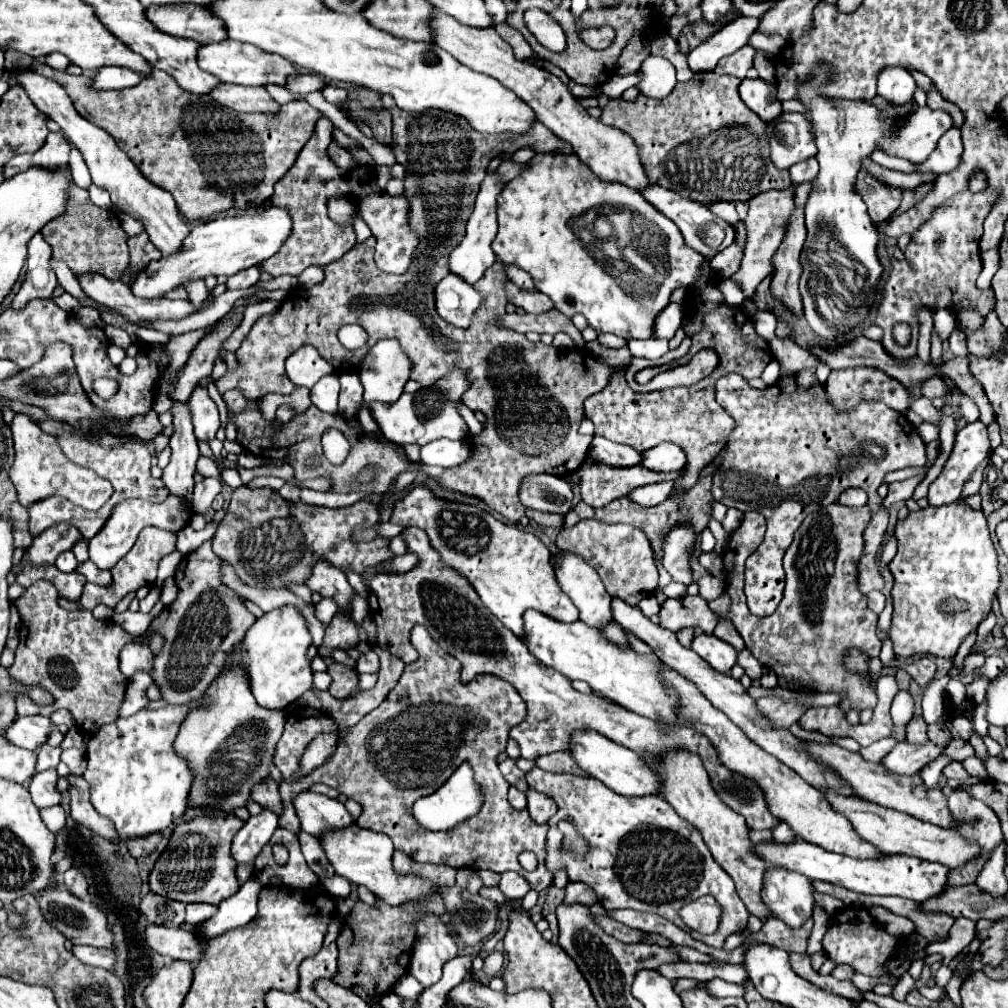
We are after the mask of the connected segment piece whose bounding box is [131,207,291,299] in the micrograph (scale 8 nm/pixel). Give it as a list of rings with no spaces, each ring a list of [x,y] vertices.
[[[269,207],[263,213],[255,215],[223,217],[209,223],[201,223],[193,227],[179,253],[153,261],[145,271],[137,275],[131,289],[137,297],[157,299],[189,279],[205,279],[207,275],[231,277],[243,269],[261,265],[265,259],[275,255],[289,235],[291,235],[291,217],[281,207]]]

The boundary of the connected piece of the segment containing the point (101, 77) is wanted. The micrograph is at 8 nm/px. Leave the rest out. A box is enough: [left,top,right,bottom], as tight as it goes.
[93,67,141,91]

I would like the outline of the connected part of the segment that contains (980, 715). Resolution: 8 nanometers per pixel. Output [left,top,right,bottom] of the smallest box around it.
[972,700,989,737]

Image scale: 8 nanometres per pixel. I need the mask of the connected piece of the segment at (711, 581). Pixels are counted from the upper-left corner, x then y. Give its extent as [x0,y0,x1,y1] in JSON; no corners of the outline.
[697,573,725,601]

